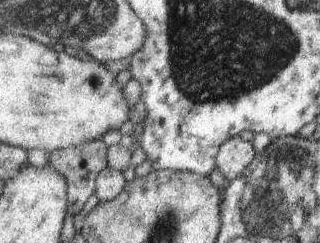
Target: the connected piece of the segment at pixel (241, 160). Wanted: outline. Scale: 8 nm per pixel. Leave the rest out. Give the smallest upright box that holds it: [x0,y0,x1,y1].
[218,137,259,182]

